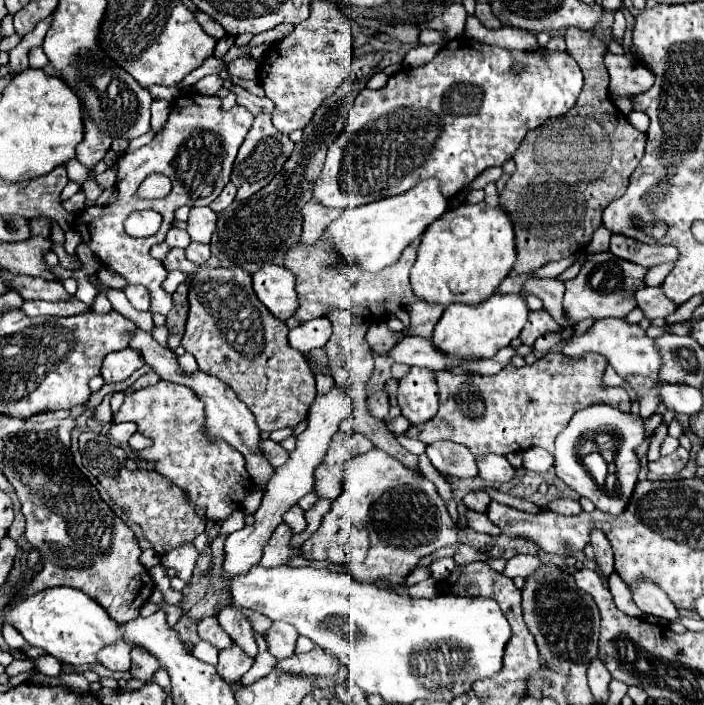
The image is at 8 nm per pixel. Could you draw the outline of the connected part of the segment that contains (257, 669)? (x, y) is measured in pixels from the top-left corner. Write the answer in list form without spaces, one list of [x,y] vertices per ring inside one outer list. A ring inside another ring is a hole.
[[[254,632],[254,636],[256,636],[256,642],[258,642],[258,656],[256,656],[256,660],[254,660],[254,666],[244,674],[244,678],[242,678],[242,682],[248,686],[248,684],[254,684],[256,680],[260,680],[264,674],[268,674],[274,666],[276,666],[276,658],[272,658],[272,654],[268,654],[268,644],[266,644],[266,638],[262,636],[262,634],[258,634],[258,632]]]

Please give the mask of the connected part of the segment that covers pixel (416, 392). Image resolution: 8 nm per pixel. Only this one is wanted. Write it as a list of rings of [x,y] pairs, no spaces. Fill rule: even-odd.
[[[410,368],[410,372],[400,380],[398,404],[402,416],[412,424],[428,422],[438,410],[438,386],[434,372],[424,368]]]

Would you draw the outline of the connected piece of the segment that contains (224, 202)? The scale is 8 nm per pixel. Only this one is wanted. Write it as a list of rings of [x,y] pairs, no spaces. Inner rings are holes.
[[[230,182],[230,184],[222,190],[222,194],[210,204],[210,208],[212,208],[214,212],[222,212],[222,210],[226,210],[226,208],[234,202],[234,198],[236,198],[236,186]]]

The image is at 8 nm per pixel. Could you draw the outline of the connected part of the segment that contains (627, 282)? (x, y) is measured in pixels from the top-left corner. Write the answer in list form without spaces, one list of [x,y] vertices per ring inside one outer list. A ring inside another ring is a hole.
[[[602,252],[602,254],[592,254],[590,260],[582,266],[580,274],[566,284],[564,292],[564,314],[570,326],[576,326],[582,320],[602,320],[602,318],[626,318],[630,310],[636,308],[634,292],[644,288],[644,278],[646,278],[648,268],[636,266],[628,260],[616,258],[612,252]]]

